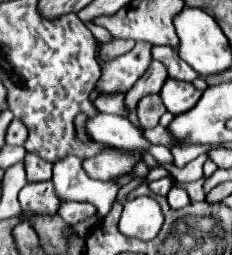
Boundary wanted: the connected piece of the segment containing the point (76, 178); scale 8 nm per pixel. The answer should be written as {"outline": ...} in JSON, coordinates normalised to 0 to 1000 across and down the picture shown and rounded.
{"outline":[[[293,608],[233,639],[233,741],[259,780],[276,788],[388,788],[414,804],[431,859],[448,859],[491,796],[491,773],[509,757],[500,718],[448,718],[405,710],[371,686],[353,663],[353,624],[328,608]]]}

